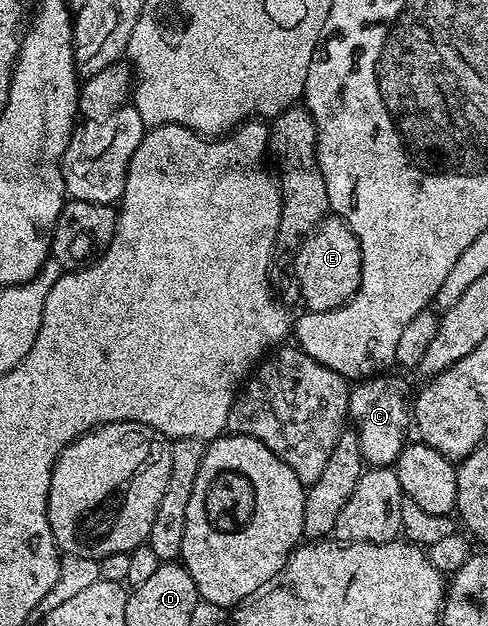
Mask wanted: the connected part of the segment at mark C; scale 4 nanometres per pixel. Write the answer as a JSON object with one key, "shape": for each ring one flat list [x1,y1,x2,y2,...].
{"shape":[[374,375,358,380,349,390,349,416,352,432,359,439,361,460,369,467,389,467,407,444,405,428,411,425,411,389,401,377]]}

